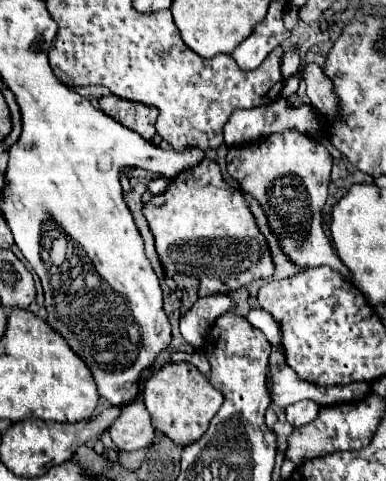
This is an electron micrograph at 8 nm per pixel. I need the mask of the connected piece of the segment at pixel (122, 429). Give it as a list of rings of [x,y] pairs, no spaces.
[[[142,399],[126,405],[110,427],[110,437],[118,451],[136,451],[154,443],[154,427]]]

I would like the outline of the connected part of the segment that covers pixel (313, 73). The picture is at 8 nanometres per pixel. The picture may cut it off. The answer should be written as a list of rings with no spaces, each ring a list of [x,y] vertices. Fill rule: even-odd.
[[[308,63],[304,65],[300,77],[306,81],[308,89],[306,95],[312,101],[312,105],[326,117],[334,117],[336,115],[336,95],[332,93],[332,81],[328,81],[328,77],[324,77],[322,69],[316,63]]]

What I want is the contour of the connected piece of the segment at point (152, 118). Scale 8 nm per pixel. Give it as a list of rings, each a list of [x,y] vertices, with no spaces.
[[[108,95],[108,97],[100,99],[100,109],[104,113],[108,113],[112,119],[126,125],[128,129],[138,131],[144,139],[152,139],[156,133],[154,123],[158,117],[158,109],[152,105],[144,105],[144,103],[128,101],[128,99],[122,99],[116,95]]]

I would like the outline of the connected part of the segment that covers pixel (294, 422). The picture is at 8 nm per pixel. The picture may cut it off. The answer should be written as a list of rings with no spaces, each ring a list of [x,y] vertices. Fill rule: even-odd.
[[[298,401],[294,405],[288,405],[286,407],[286,421],[292,425],[292,427],[300,427],[300,425],[306,425],[310,421],[316,419],[316,413],[318,413],[318,405],[314,401]]]

